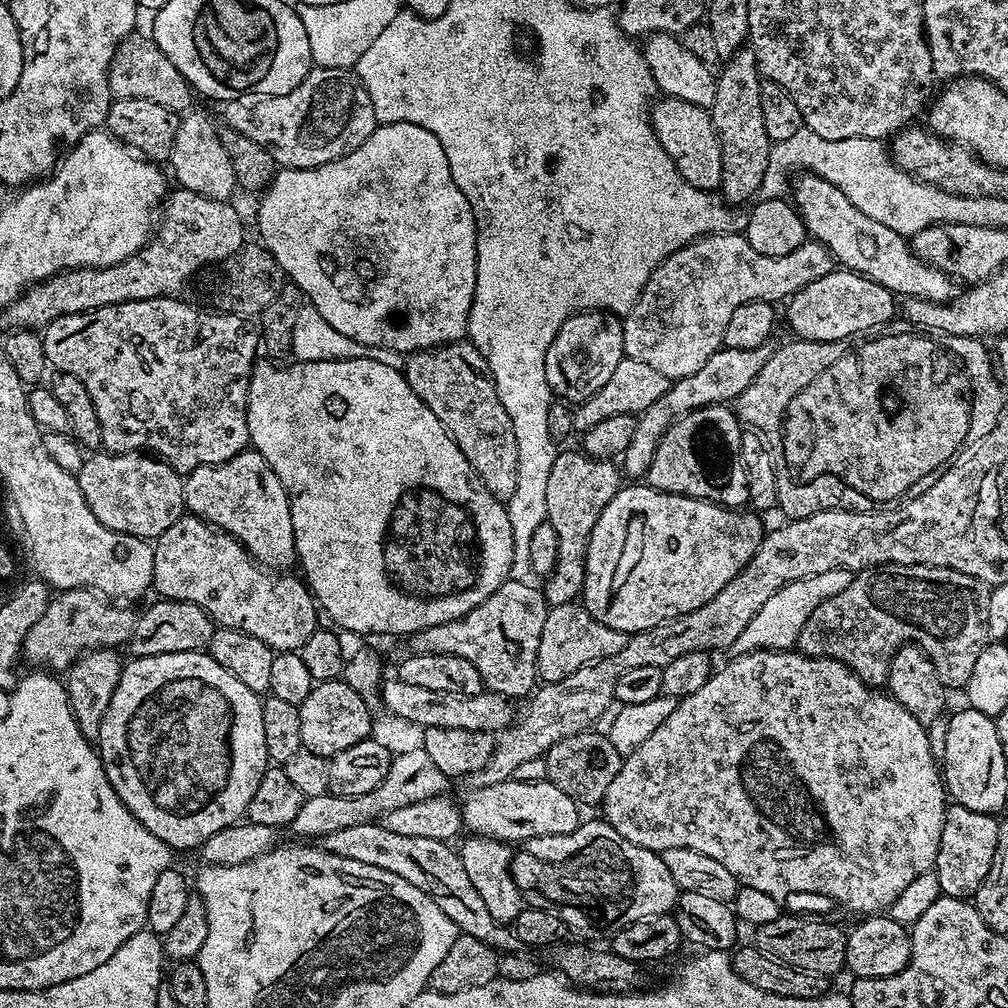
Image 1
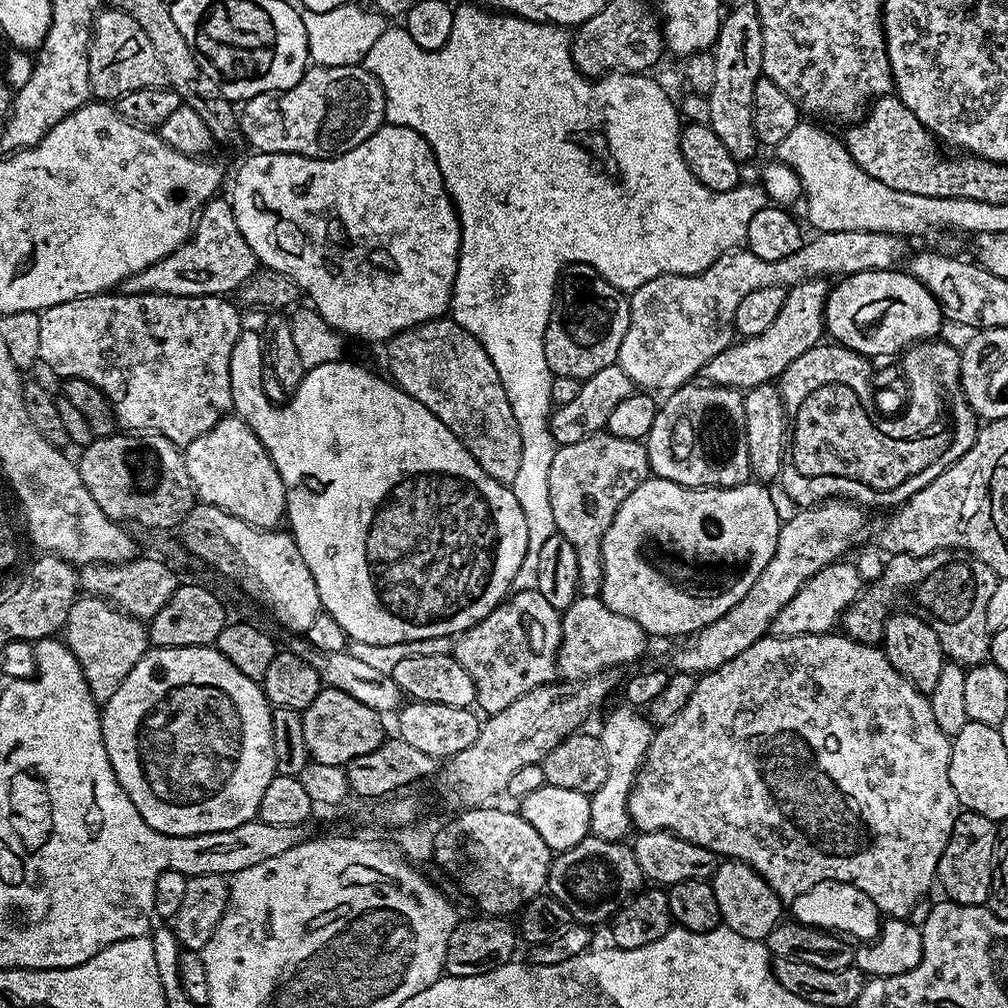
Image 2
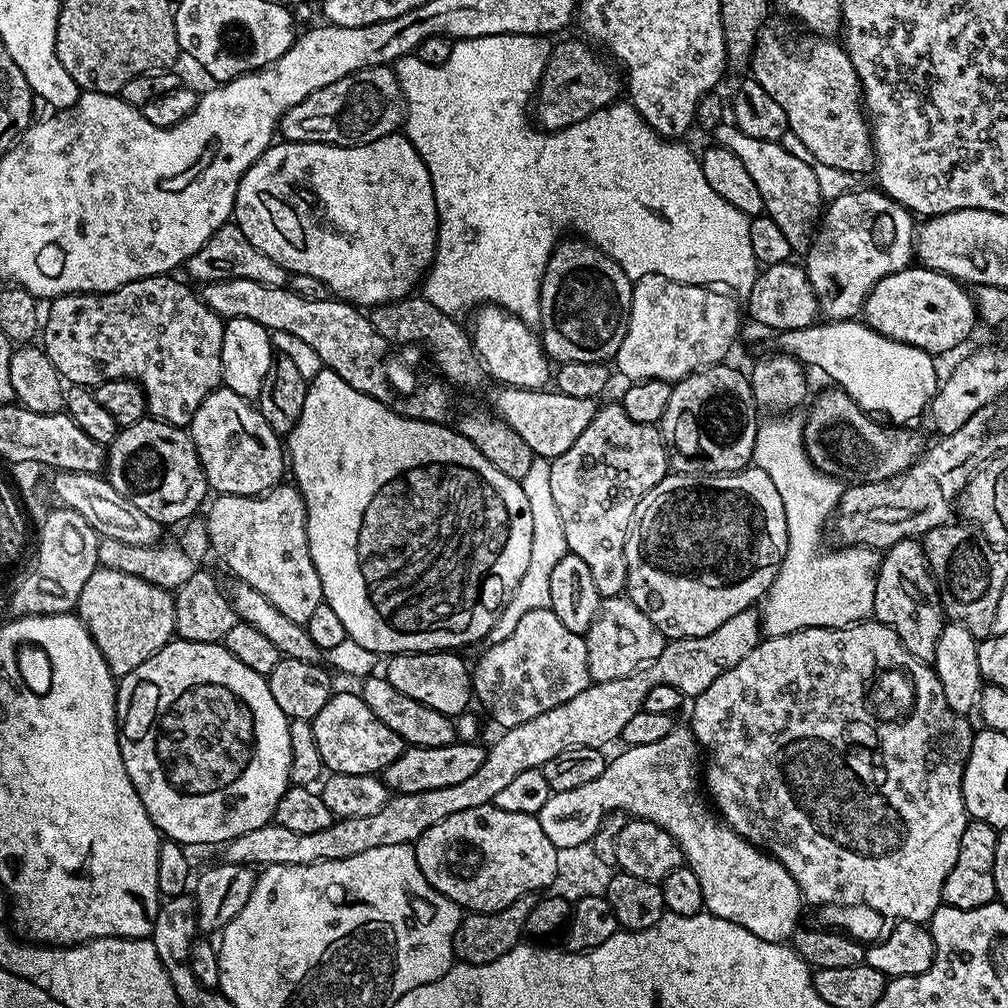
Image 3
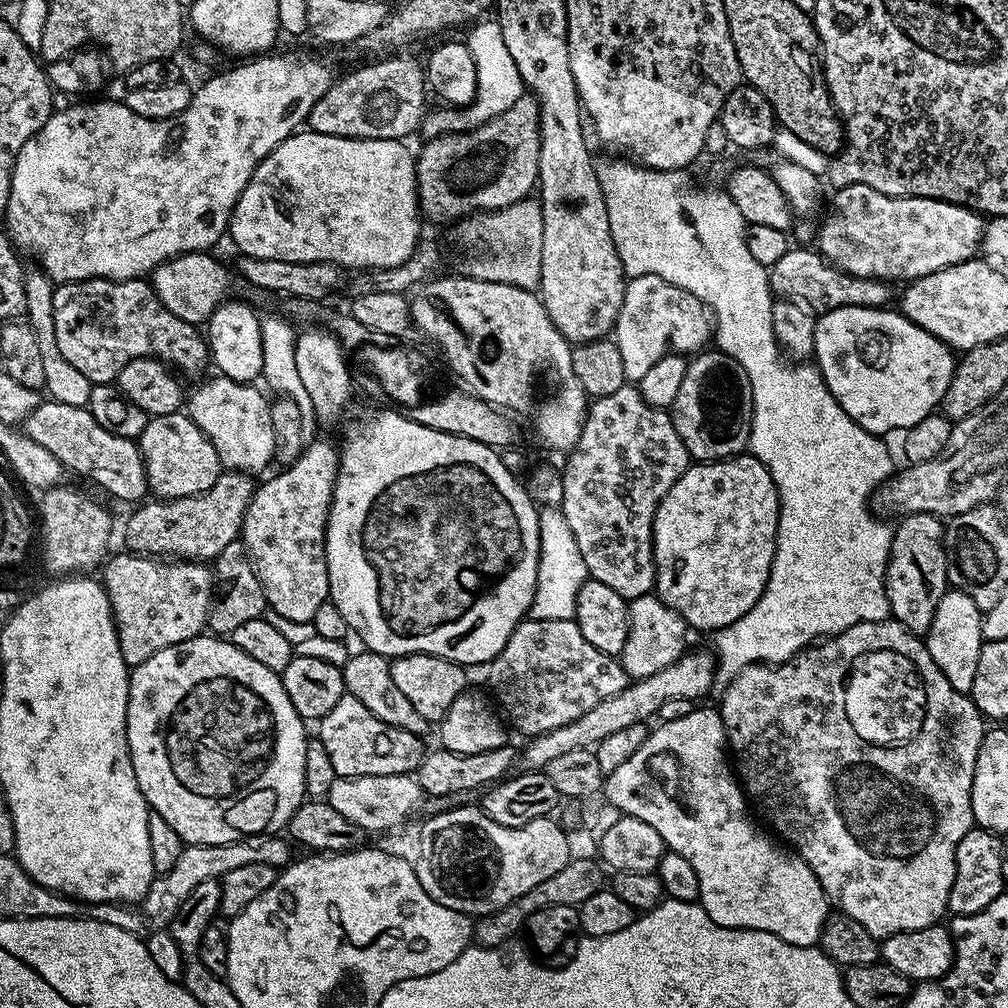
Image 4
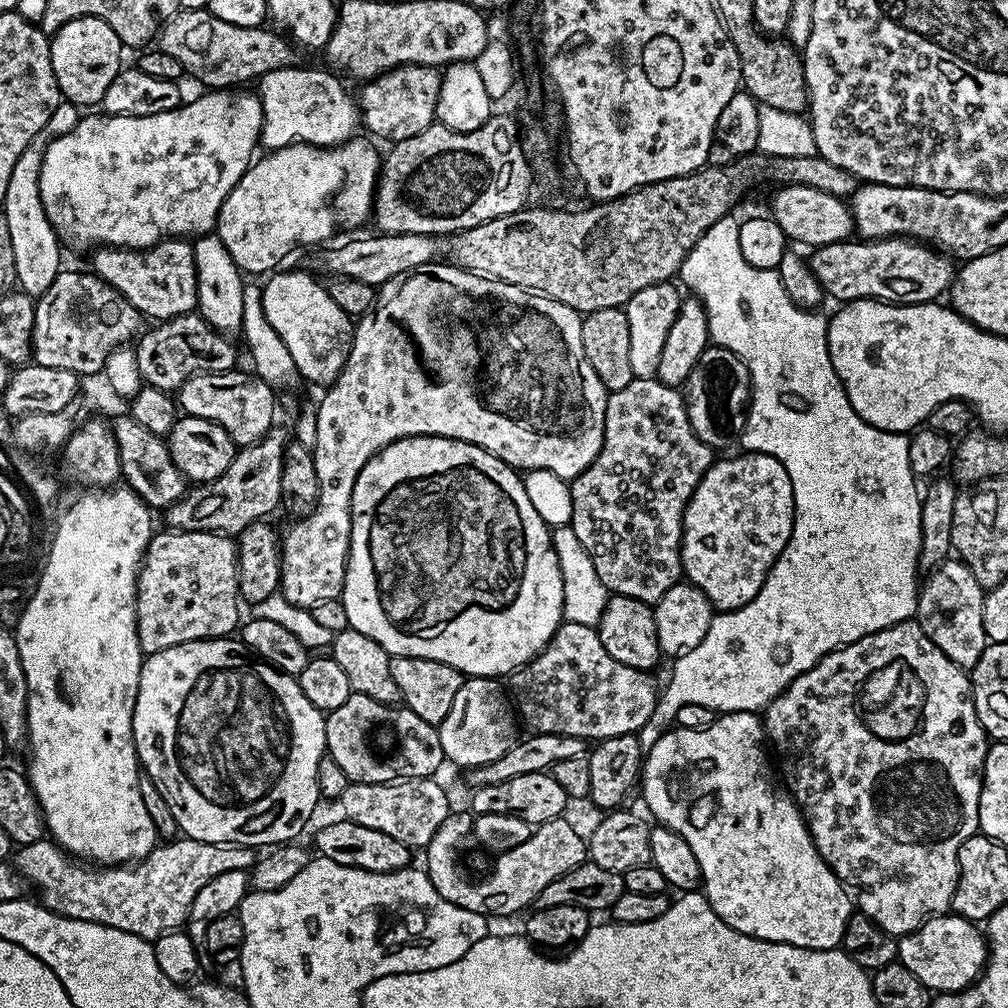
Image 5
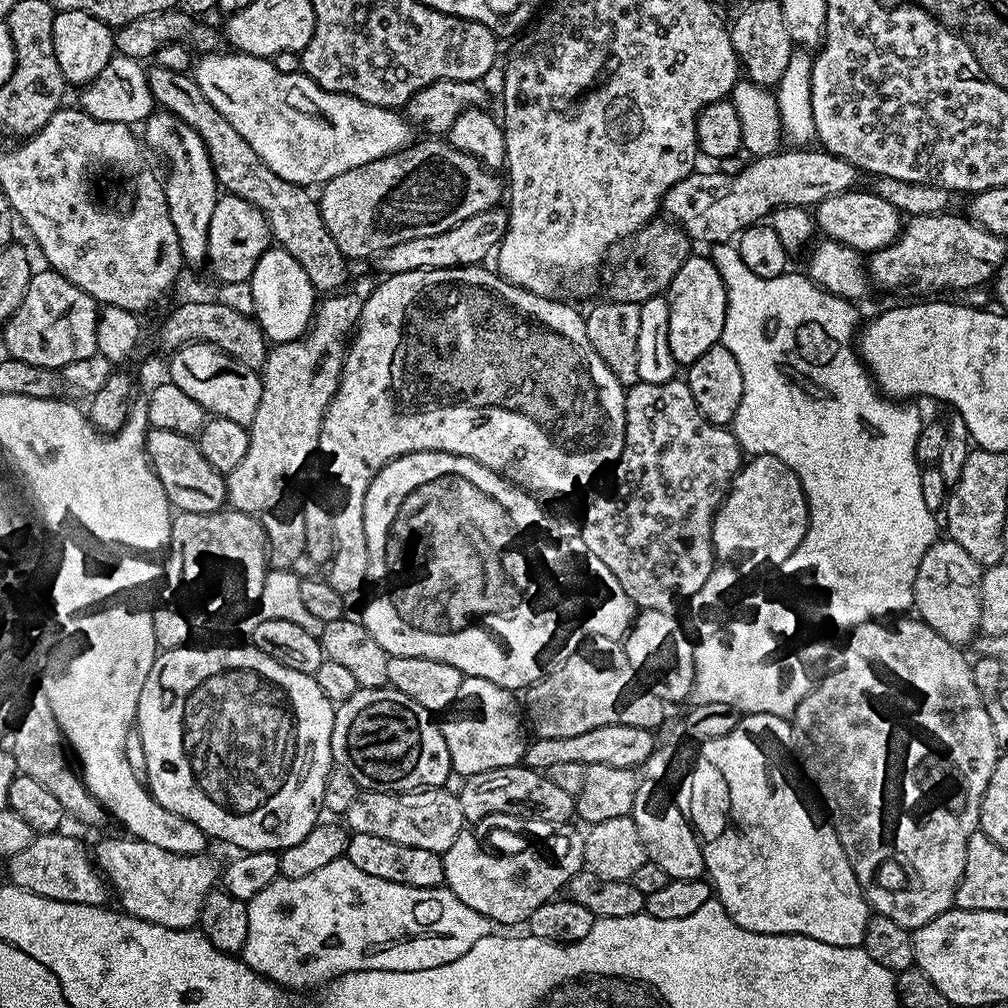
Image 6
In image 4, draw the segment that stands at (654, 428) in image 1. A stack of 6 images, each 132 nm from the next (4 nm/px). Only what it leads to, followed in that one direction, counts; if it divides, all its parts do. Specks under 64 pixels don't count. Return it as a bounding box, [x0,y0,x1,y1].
[818,184,986,282]

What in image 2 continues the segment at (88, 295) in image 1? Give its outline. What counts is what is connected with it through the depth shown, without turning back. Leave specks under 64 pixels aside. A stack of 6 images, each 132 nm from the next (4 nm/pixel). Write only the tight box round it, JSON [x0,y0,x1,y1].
[123,198,258,296]

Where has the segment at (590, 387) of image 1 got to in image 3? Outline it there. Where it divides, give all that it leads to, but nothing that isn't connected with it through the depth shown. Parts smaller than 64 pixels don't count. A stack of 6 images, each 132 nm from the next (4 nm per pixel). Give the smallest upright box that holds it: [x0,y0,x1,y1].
[538,238,634,365]

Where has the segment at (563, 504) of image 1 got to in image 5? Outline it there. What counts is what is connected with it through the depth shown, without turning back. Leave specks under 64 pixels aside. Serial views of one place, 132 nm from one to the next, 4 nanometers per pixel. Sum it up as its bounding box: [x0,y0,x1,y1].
[570,378,714,606]

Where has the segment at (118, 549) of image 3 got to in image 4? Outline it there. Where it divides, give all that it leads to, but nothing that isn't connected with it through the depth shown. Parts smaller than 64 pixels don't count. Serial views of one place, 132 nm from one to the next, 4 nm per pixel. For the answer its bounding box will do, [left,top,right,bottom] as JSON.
[123,470,254,562]

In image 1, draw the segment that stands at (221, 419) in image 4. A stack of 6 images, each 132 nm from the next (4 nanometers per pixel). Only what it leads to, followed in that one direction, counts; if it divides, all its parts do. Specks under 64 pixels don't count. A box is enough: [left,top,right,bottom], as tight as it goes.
[184,450,297,570]

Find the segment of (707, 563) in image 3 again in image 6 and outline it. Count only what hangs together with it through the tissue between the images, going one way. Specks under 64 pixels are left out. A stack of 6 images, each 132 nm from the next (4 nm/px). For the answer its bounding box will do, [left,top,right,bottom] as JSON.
[712,456,810,573]

